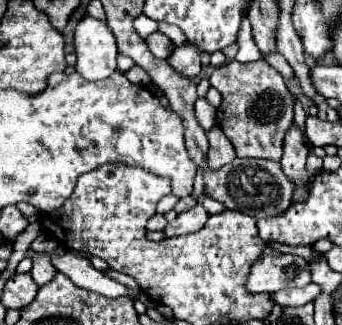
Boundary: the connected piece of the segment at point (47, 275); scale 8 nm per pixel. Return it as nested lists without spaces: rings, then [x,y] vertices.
[[[35,254],[31,260],[33,260],[33,268],[31,268],[33,280],[35,280],[39,286],[47,284],[47,282],[53,278],[53,274],[57,272],[55,266],[51,264],[51,258],[47,258],[47,254]]]

